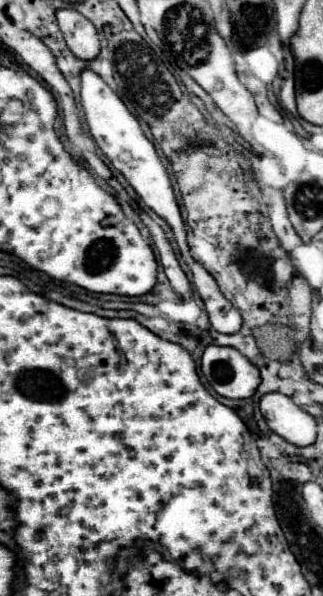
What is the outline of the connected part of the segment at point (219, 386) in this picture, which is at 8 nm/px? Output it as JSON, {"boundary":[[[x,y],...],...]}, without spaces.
{"boundary":[[[207,346],[201,358],[201,372],[209,386],[225,398],[251,398],[261,382],[257,366],[229,346]]]}

